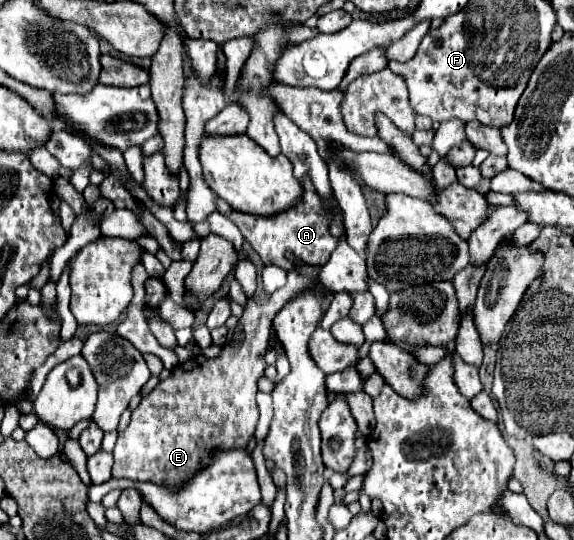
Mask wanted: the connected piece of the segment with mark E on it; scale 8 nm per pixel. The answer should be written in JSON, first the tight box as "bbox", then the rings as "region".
{"bbox":[113,273,307,487],"region":[[[289,273],[285,287],[275,291],[265,305],[257,305],[249,299],[235,331],[229,331],[227,347],[221,347],[219,357],[205,359],[203,355],[197,355],[179,363],[165,381],[159,381],[131,413],[129,427],[117,437],[113,449],[115,479],[181,487],[209,463],[213,451],[247,447],[259,419],[255,395],[259,391],[257,381],[267,367],[265,353],[269,349],[271,319],[275,311],[297,295],[297,291],[303,291],[303,287],[307,287],[307,279]]]}

